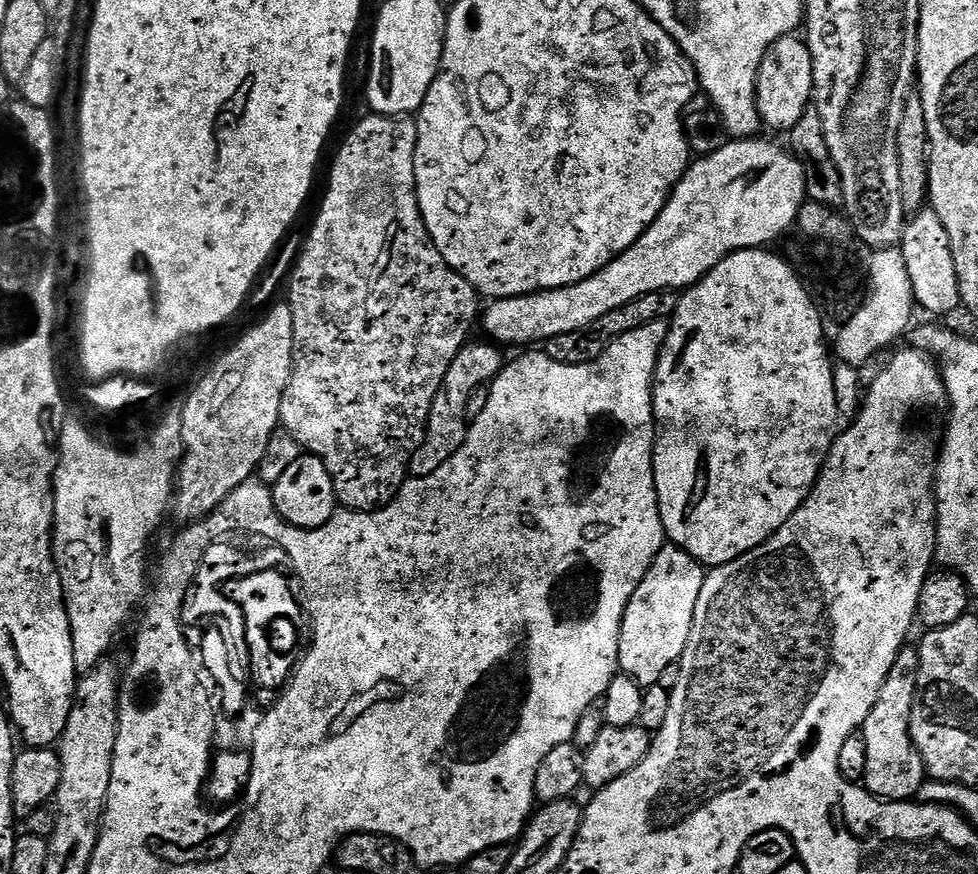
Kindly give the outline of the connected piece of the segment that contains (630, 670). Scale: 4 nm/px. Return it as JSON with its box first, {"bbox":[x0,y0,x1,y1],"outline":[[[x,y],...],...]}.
{"bbox":[619,542,705,686],"outline":[[[671,542],[665,543],[660,549],[660,553],[652,560],[650,570],[646,570],[638,590],[634,590],[622,618],[619,671],[623,675],[631,676],[641,686],[651,686],[664,680],[664,671],[673,667],[686,650],[686,642],[690,638],[694,622],[694,606],[698,606],[698,594],[702,594],[705,575],[705,565],[697,562],[686,550]]]}

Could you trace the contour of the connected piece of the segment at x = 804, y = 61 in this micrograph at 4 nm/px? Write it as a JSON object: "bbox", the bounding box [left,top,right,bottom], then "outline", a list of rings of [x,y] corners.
{"bbox":[756,35,814,134],"outline":[[[799,35],[783,36],[762,58],[762,66],[758,70],[756,79],[756,105],[760,111],[760,118],[765,129],[773,128],[776,132],[787,134],[813,103],[814,66],[812,55],[807,43],[799,40]]]}

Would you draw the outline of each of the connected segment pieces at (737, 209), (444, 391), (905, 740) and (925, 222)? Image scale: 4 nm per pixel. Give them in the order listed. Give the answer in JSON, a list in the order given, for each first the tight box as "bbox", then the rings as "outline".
[{"bbox":[482,138,806,345],"outline":[[[736,138],[726,142],[717,152],[701,155],[700,161],[693,163],[684,177],[676,184],[666,206],[658,218],[621,256],[616,256],[598,274],[578,282],[574,286],[555,288],[549,292],[535,292],[529,296],[511,296],[505,300],[492,300],[483,309],[482,324],[489,341],[497,345],[528,344],[531,340],[543,342],[558,334],[570,334],[590,326],[598,318],[651,292],[665,290],[687,290],[698,283],[706,273],[718,266],[732,252],[743,248],[764,248],[771,240],[776,240],[796,223],[796,216],[806,202],[804,171],[791,151],[779,148],[761,138]]]},{"bbox":[410,343,506,477],"outline":[[[483,343],[465,344],[454,362],[450,362],[450,370],[446,370],[446,378],[442,378],[442,386],[430,406],[430,414],[422,428],[424,441],[421,442],[420,449],[418,444],[410,456],[410,472],[413,477],[434,474],[438,466],[445,464],[460,449],[466,431],[466,405],[470,402],[470,394],[478,386],[491,385],[496,375],[504,369],[506,356],[500,353],[503,351],[495,343]]]},{"bbox":[862,646,926,801],"outline":[[[905,646],[898,654],[862,729],[867,756],[862,784],[882,800],[911,801],[926,783],[924,760],[912,741],[910,730],[912,707],[916,705],[919,687],[920,653],[915,647]]]},{"bbox":[898,210,961,316],"outline":[[[921,210],[915,213],[905,223],[904,236],[900,239],[898,247],[905,256],[913,298],[921,309],[924,307],[936,316],[948,316],[955,308],[961,307],[958,270],[954,266],[950,234],[946,234],[946,226],[942,226],[942,218],[938,218],[936,212]]]}]

